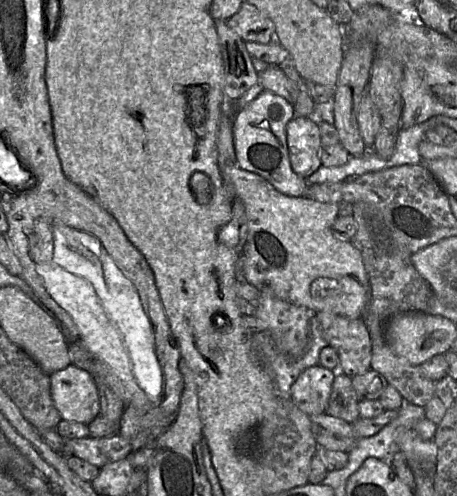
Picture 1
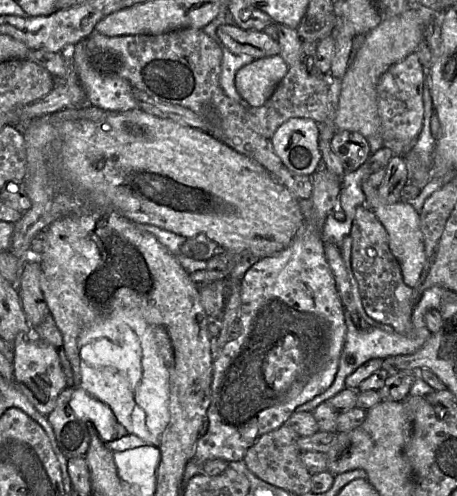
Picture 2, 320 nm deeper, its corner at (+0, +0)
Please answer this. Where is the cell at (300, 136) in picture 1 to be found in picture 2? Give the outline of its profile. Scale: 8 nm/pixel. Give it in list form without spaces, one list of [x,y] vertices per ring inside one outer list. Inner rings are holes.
[[[320,166],[312,175],[313,190],[310,219],[305,219],[296,237],[289,246],[280,253],[267,256],[255,262],[240,280],[241,305],[239,309],[238,321],[241,331],[235,339],[229,339],[221,351],[215,356],[213,362],[213,379],[211,383],[210,403],[207,409],[208,429],[205,434],[199,437],[195,447],[194,460],[205,462],[210,459],[221,459],[226,462],[243,461],[247,450],[253,446],[259,438],[273,430],[278,429],[286,423],[296,408],[305,402],[313,399],[318,394],[325,391],[334,381],[338,370],[339,359],[344,345],[346,334],[346,324],[344,321],[344,307],[341,302],[335,278],[332,270],[324,257],[325,241],[322,238],[321,229],[328,215],[332,214],[338,204],[340,194],[340,179],[330,172],[325,166]]]

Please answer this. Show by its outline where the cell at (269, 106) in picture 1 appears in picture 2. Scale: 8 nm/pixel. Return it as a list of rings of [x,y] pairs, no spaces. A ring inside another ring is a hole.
[[[292,118],[271,138],[275,153],[284,166],[299,175],[310,175],[322,166],[318,145],[319,124],[308,118]]]

